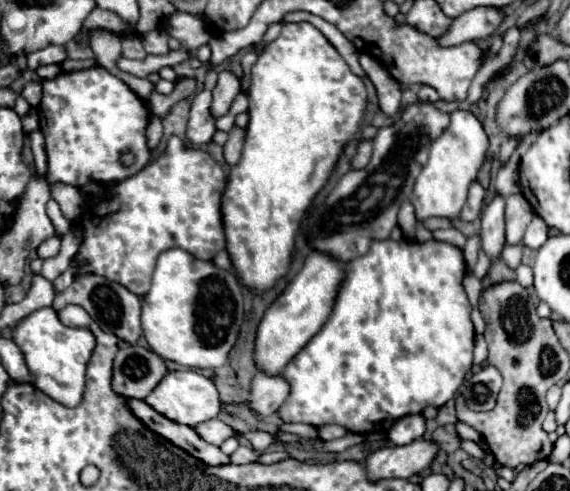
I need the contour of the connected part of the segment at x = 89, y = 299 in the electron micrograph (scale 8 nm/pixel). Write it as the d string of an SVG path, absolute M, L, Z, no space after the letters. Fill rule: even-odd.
M81 276L81 278L75 278L73 284L55 296L53 300L53 308L59 312L61 308L65 308L67 304L79 304L83 310L87 310L87 314L97 320L97 324L101 326L103 332L109 332L109 334L115 334L119 340L127 342L127 344L135 344L141 334L143 334L143 328L141 328L141 298L135 296L133 292L129 292L125 286L117 284L117 282L111 282L111 280L105 280L101 276Z

